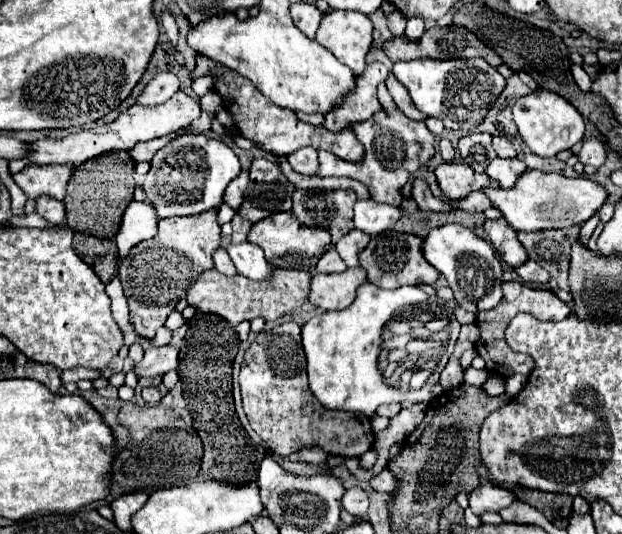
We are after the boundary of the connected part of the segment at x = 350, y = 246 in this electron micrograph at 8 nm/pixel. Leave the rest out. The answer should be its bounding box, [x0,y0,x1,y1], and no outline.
[335,230,369,266]

